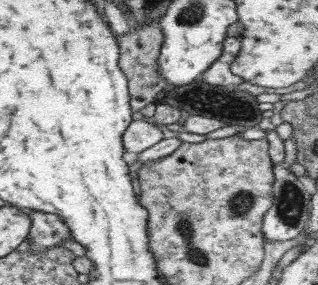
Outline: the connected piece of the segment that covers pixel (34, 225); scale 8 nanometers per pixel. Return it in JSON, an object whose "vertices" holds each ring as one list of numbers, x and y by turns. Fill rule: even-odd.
{"vertices":[[18,207,18,210,26,211,30,216,31,227,27,236,30,252,40,252,40,250,58,246,61,240,72,241,68,229,58,215,26,210,24,207]]}

